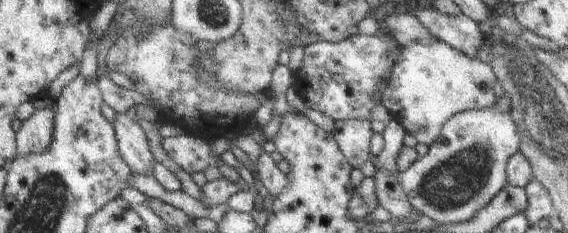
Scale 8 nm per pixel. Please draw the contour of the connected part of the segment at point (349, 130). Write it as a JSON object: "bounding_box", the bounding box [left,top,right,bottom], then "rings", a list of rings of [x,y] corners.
{"bounding_box":[332,119,375,170],"rings":[[[362,119],[337,121],[332,134],[353,170],[363,168],[363,164],[371,160],[371,138],[375,132],[370,121]]]}

